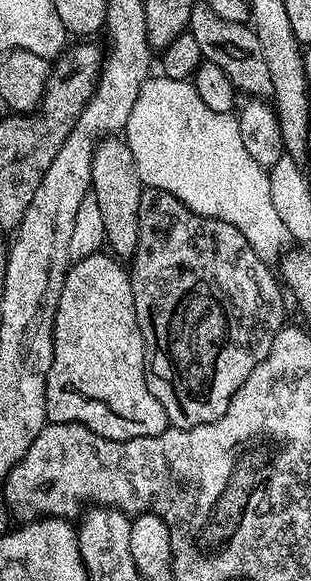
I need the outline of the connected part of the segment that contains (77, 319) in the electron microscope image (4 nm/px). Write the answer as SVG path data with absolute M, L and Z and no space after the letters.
M99 251L73 262L66 270L64 291L54 320L54 354L46 384L46 420L54 423L75 421L101 437L127 441L160 435L168 427L160 399L148 391L146 382L146 344L136 319L136 303L127 266L109 252Z

